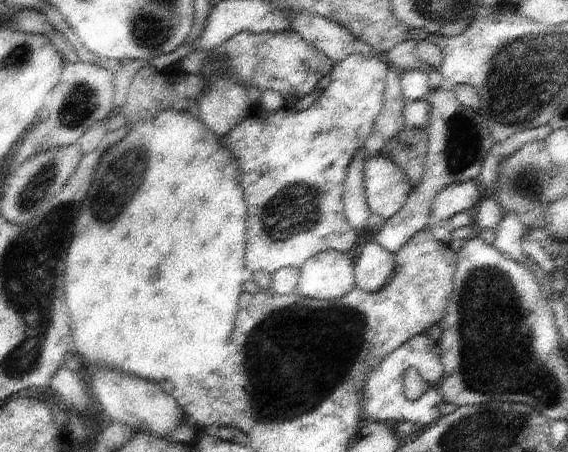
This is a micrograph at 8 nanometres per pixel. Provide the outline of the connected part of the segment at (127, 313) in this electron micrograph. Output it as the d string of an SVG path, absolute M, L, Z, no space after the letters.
M168 109L154 119L128 123L134 125L128 137L108 149L96 167L94 183L84 197L80 219L76 221L76 229L66 253L64 297L72 323L74 351L86 367L114 369L154 383L188 381L188 377L196 377L196 373L200 373L200 377L208 377L208 373L216 373L216 369L220 369L220 365L226 361L226 349L236 321L242 283L246 279L246 203L242 195L244 191L240 189L240 169L234 155L220 143L220 137L188 111L182 113Z

